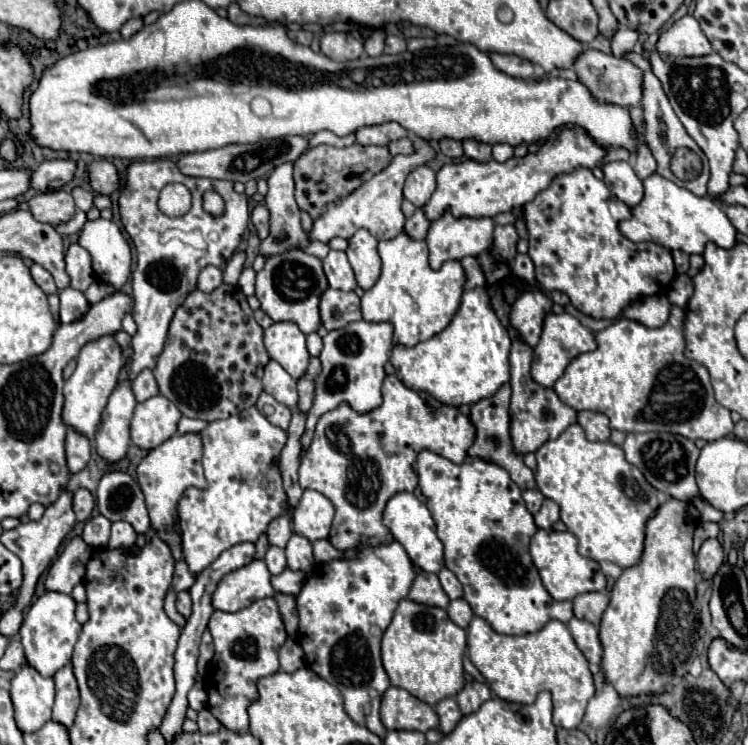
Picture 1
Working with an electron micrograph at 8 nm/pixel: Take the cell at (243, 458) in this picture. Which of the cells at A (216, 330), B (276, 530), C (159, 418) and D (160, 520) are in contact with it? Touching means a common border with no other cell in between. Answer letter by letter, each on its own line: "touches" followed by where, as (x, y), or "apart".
A: touches (231, 416)
B: touches (273, 519)
C: apart
D: touches (194, 486)

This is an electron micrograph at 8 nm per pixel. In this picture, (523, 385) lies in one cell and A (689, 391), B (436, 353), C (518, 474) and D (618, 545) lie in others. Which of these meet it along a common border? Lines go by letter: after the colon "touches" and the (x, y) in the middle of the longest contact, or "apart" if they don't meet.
A: touches (562, 400)
B: touches (508, 359)
C: touches (510, 422)
D: touches (554, 437)

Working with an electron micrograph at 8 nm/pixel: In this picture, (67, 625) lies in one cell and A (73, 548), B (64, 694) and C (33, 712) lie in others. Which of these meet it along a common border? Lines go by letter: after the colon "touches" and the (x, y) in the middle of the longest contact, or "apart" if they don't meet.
A: touches (58, 590)
B: touches (60, 668)
C: touches (37, 671)

